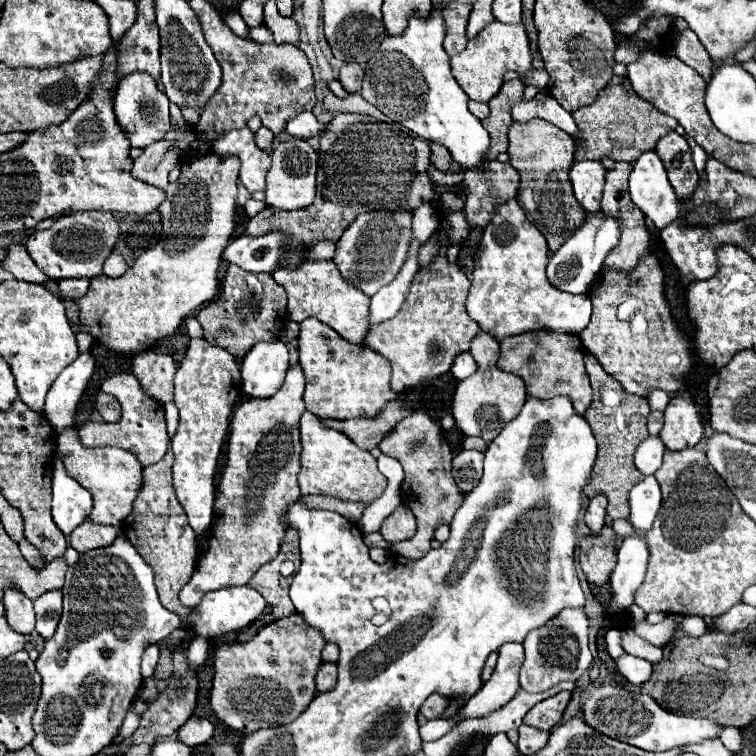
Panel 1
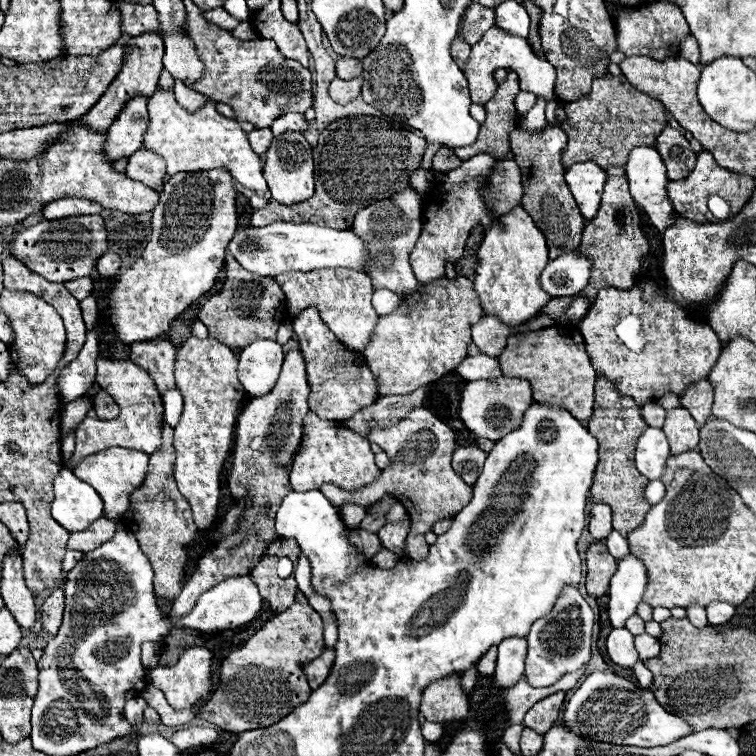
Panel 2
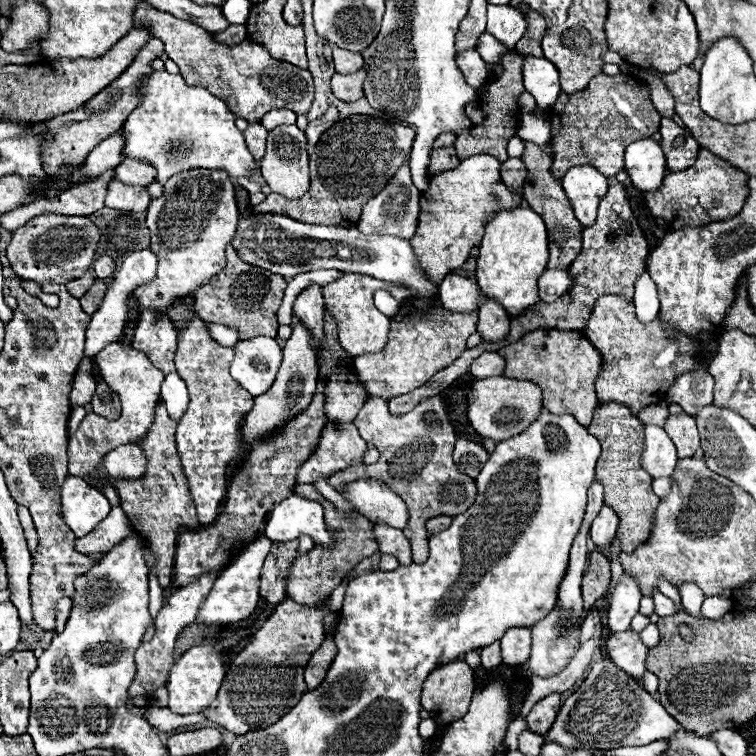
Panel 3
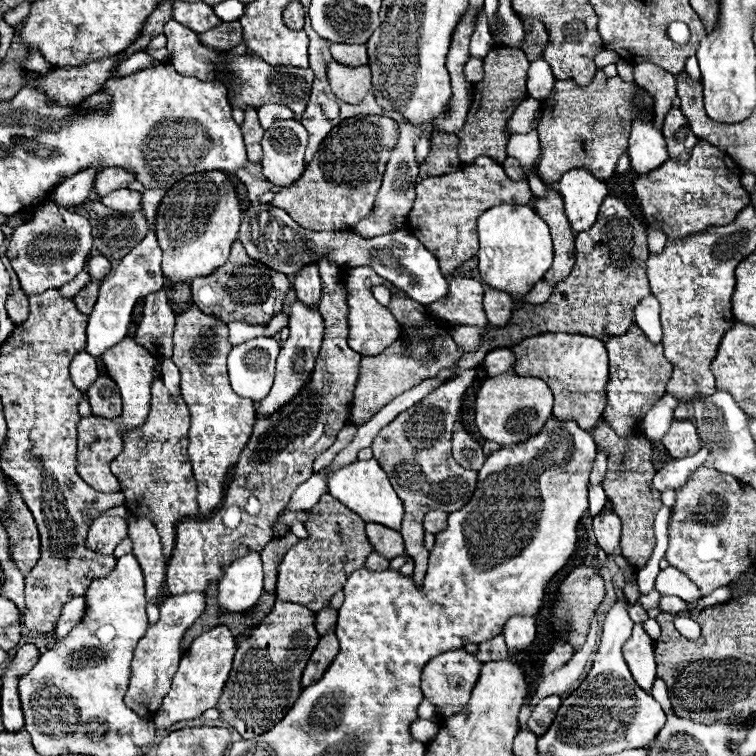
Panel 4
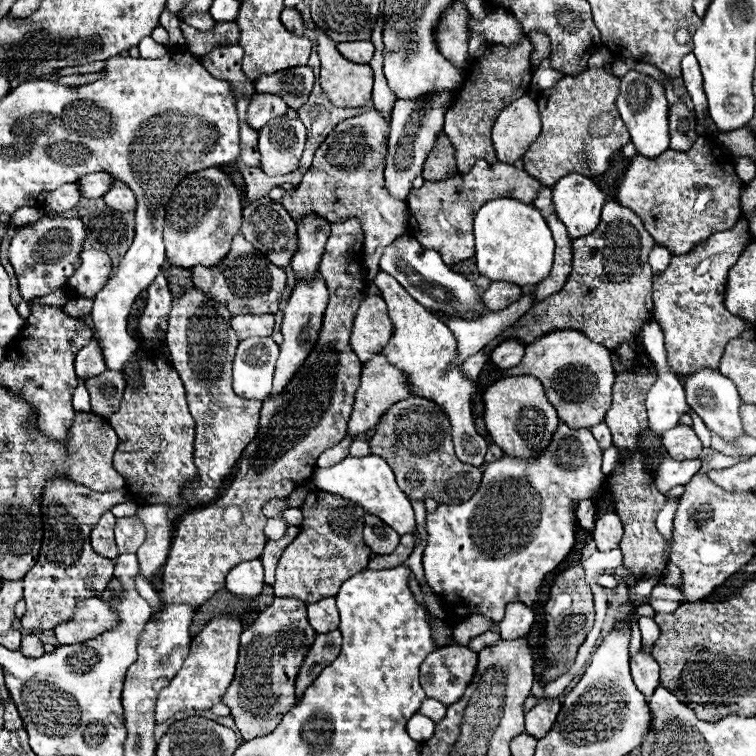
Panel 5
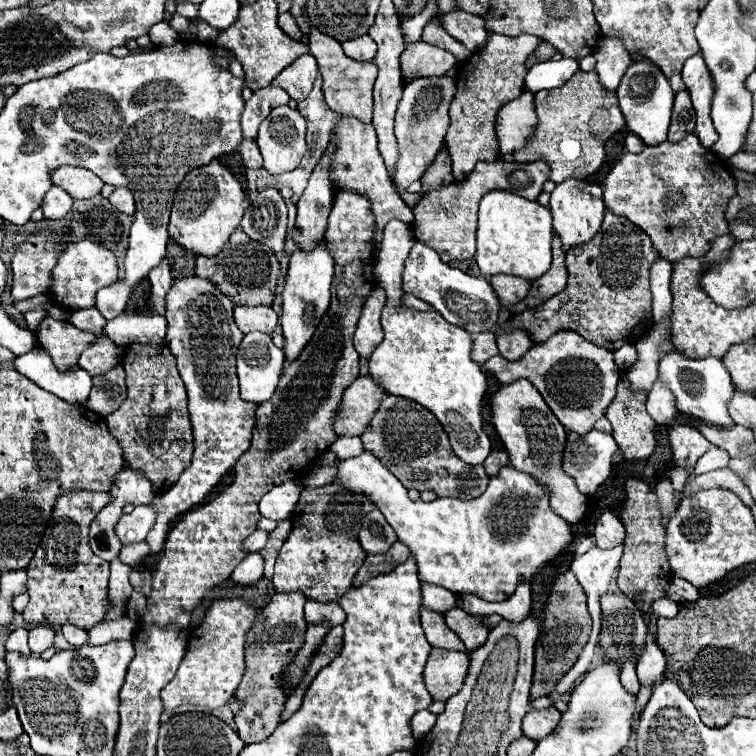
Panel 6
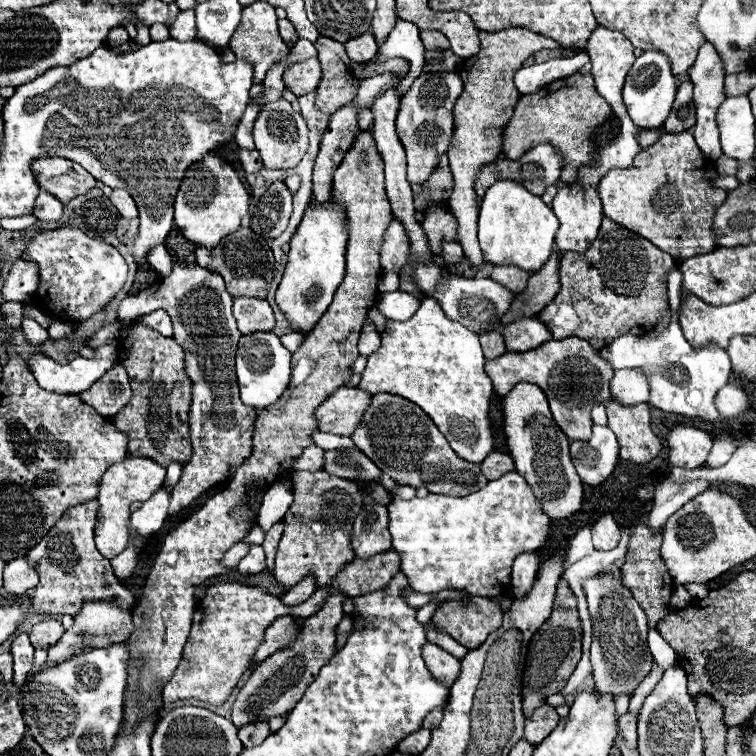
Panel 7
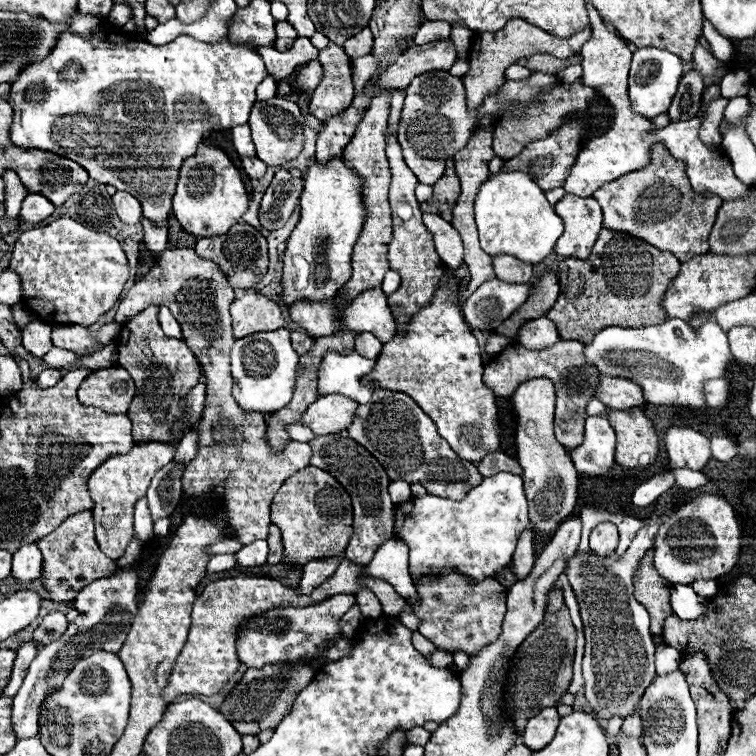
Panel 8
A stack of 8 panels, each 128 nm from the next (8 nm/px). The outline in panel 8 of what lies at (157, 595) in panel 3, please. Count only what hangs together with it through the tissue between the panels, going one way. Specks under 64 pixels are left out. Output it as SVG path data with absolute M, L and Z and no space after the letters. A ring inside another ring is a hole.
M168 248L156 260L154 268L122 298L116 312L116 322L126 324L132 320L132 316L140 314L140 310L160 304L168 306L172 316L180 322L184 344L198 358L206 384L204 410L196 422L198 452L184 468L182 492L184 496L218 492L218 496L226 502L228 522L236 538L242 544L250 544L252 540L266 540L274 492L284 484L286 478L310 466L312 448L304 442L292 442L282 452L272 452L264 440L264 416L258 412L244 412L232 398L230 350L236 342L228 312L232 300L236 300L236 294L230 288L224 272L214 262L196 256L194 248Z

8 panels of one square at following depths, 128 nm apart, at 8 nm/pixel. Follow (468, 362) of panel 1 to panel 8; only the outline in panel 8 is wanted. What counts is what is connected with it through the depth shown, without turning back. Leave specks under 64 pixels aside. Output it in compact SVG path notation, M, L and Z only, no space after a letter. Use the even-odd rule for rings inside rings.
M536 318L528 320L526 324L520 326L514 342L528 348L528 350L542 350L550 348L560 340L556 326L548 318Z

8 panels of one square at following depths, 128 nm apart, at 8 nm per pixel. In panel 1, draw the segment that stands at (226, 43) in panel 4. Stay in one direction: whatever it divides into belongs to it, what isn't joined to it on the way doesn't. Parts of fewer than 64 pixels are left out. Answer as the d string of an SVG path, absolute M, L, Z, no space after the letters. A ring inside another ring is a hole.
M266 26L250 28L250 38L252 38L254 42L260 42L260 44L272 44L272 42L274 42L274 36L272 36L272 32L270 32Z

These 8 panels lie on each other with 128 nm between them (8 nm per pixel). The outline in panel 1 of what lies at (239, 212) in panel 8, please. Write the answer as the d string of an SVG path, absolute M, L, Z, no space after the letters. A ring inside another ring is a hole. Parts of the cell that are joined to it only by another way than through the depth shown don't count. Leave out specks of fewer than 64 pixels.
M202 156L182 168L182 174L176 182L168 184L166 202L160 204L158 212L162 214L162 238L144 254L138 256L132 268L120 278L108 278L104 274L90 280L86 296L74 298L78 304L78 330L90 332L94 340L110 348L114 354L134 356L146 352L160 338L172 336L182 320L204 302L214 300L218 292L218 268L222 252L234 232L234 210L236 210L236 182L238 182L240 160L236 156Z

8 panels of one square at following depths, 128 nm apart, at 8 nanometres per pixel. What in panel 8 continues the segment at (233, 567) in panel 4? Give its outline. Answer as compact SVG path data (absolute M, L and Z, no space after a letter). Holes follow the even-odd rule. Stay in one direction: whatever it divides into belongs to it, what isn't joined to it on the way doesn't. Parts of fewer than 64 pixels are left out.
M256 540L252 544L246 544L236 556L238 556L238 564L244 568L254 568L254 566L266 564L266 556L268 556L266 540Z

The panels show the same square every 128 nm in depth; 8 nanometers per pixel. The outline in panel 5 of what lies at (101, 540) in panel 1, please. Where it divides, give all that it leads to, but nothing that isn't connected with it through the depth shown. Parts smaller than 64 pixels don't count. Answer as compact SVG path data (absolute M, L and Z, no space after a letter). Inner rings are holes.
M106 512L92 530L92 548L96 554L104 558L118 556L116 542L114 542L114 524L116 524L116 518L110 512Z

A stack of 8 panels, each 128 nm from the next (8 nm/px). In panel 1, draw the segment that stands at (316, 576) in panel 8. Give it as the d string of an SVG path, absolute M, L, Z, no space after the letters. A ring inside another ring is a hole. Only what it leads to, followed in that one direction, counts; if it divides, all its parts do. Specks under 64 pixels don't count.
M300 614L268 624L252 642L220 646L214 654L212 686L212 710L218 720L242 734L278 728L296 720L318 694L316 672L322 664L320 652L324 646L324 638L308 628Z

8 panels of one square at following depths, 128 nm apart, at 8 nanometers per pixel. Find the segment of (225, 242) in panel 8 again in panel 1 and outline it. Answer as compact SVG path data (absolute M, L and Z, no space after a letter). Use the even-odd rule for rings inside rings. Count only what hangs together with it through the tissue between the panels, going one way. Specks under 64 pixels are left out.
M230 266L222 284L220 296L196 314L204 330L204 340L230 352L234 358L242 358L252 344L262 340L278 340L286 316L286 292L278 286L270 274L250 274L238 266Z

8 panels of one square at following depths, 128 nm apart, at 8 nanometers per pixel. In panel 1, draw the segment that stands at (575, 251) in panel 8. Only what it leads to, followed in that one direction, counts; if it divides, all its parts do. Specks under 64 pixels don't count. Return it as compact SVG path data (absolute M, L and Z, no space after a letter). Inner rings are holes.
M580 160L570 168L574 194L586 212L600 212L604 176L606 168L600 160Z

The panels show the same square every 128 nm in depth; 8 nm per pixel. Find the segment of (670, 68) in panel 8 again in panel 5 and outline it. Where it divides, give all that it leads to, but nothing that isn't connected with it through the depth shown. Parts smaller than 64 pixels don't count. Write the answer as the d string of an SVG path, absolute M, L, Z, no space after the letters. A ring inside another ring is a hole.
M630 70L626 76L622 76L620 96L616 104L632 136L632 144L636 146L640 156L656 158L660 156L660 152L668 150L668 102L666 102L664 88L656 80L636 70Z

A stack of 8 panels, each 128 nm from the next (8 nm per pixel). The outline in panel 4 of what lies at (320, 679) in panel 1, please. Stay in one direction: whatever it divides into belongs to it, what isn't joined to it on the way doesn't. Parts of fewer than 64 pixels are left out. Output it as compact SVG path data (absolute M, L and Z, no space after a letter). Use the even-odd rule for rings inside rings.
M334 634L322 636L306 670L304 670L302 686L312 686L316 680L320 680L320 676L326 672L328 664L332 664L336 654L338 654L338 638Z

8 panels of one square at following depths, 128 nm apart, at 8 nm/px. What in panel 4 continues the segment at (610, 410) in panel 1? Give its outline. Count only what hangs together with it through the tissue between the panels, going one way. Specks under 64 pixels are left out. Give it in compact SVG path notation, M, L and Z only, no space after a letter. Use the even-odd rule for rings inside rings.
M602 420L592 428L592 436L598 444L598 448L604 448L608 458L608 472L602 482L602 488L612 502L614 512L622 520L622 536L620 536L620 550L630 560L632 566L642 568L654 550L654 516L662 508L660 492L654 490L652 478L656 474L656 468L652 466L652 444L642 434L630 434L630 436L618 436L614 428Z

